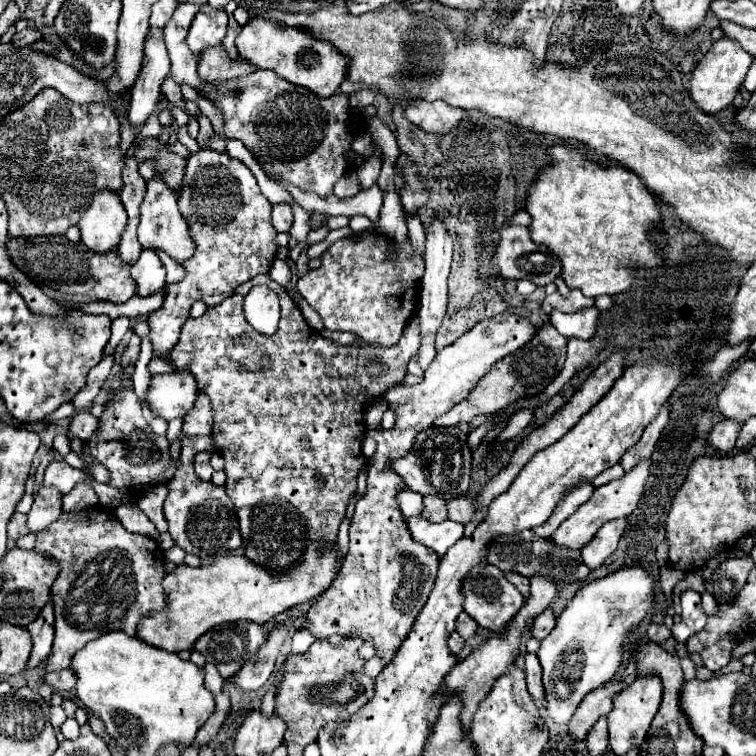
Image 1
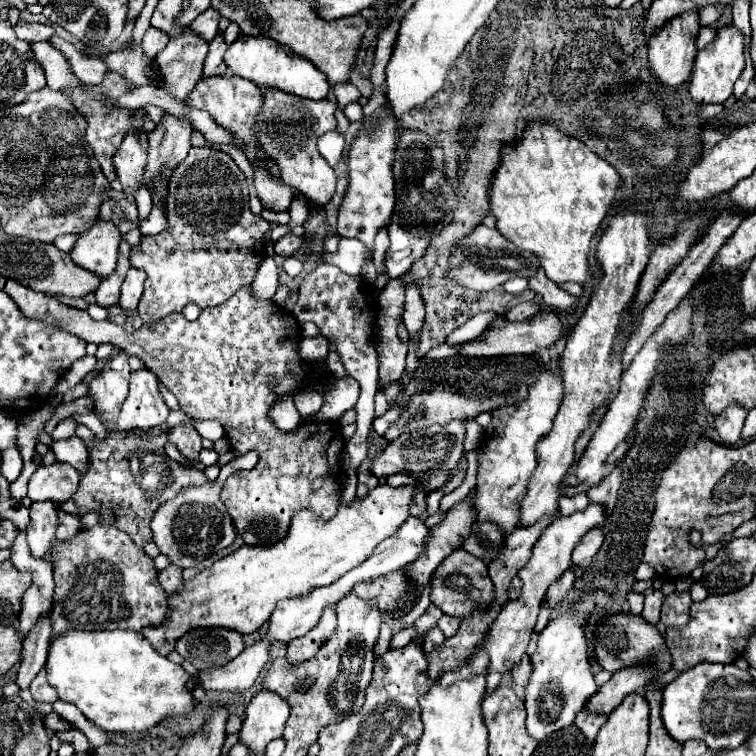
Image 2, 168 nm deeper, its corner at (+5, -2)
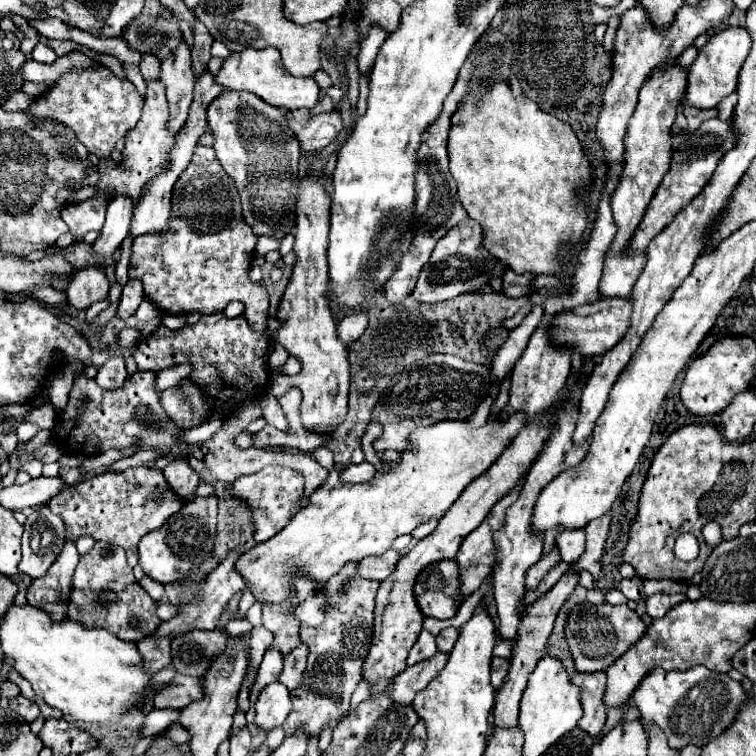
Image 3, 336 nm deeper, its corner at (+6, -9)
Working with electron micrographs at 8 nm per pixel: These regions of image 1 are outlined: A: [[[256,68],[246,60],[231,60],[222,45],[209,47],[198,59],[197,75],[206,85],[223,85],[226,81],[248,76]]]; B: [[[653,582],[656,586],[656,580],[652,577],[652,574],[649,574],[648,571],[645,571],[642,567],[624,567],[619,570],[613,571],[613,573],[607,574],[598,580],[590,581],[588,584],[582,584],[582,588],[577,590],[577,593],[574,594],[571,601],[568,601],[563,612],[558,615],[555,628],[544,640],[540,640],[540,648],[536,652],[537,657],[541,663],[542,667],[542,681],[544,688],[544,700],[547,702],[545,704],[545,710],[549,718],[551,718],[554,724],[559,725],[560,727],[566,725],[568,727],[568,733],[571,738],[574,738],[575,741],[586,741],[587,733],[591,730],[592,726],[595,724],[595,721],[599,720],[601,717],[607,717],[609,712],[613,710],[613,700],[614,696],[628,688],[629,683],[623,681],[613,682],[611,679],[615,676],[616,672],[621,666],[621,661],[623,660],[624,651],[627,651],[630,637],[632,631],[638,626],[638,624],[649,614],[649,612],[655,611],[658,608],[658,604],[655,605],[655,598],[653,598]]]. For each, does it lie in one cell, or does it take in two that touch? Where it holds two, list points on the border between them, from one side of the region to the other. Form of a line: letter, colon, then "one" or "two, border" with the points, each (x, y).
A: one
B: two, border (611, 681), (593, 689), (578, 704), (568, 721), (568, 725)

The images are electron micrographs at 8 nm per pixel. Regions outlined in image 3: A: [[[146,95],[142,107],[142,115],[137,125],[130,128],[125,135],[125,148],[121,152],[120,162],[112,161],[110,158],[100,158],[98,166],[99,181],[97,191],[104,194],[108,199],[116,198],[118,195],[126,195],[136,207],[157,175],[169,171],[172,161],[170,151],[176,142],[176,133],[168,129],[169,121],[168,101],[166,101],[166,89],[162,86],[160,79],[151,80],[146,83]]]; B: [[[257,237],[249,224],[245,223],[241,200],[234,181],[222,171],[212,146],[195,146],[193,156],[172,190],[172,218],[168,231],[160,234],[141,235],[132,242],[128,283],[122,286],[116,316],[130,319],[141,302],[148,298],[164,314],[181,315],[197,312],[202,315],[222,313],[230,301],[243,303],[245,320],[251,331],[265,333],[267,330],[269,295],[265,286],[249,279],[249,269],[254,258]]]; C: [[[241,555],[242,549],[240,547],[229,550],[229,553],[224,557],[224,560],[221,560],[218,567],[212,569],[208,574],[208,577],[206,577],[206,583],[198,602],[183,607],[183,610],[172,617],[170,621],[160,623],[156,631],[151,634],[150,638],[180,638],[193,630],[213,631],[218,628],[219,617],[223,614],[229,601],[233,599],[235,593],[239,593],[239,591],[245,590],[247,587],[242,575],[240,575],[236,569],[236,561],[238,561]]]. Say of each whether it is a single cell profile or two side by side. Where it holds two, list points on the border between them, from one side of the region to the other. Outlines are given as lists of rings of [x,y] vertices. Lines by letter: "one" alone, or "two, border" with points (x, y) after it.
A: one
B: two, border (129, 278), (135, 277), (141, 281), (146, 297)
C: one

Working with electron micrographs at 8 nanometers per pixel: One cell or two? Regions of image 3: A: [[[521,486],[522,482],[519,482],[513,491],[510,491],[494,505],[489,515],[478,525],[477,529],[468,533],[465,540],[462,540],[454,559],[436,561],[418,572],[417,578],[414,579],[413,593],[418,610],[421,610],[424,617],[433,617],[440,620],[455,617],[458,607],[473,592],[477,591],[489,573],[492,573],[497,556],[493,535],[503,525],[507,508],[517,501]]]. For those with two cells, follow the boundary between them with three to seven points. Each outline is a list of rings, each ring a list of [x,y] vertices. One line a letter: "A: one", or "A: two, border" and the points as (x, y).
A: two, border (454, 559), (458, 582), (457, 598), (454, 603), (458, 606)

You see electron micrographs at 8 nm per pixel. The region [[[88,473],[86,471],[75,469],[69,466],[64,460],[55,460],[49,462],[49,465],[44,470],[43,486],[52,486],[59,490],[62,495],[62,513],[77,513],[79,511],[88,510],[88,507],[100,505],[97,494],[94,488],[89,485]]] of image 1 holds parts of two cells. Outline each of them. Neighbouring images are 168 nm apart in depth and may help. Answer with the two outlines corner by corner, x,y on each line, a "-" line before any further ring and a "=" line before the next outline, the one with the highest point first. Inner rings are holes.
53,459
44,470
42,485
52,486
58,489
61,495
66,495
73,490
73,487
80,485
80,483
89,485
89,482
91,482
89,476
86,471
69,466
65,459
=
80,483
80,485
73,487
71,492
62,495
62,513
77,513
88,510
88,507
100,505
100,500
93,489
86,483

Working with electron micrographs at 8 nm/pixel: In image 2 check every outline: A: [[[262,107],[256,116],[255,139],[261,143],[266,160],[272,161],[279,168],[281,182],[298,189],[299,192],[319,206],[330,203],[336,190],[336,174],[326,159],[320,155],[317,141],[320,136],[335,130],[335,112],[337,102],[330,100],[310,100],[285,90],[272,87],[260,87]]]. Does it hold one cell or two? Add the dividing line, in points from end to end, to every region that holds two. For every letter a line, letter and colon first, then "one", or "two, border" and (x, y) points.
A: one

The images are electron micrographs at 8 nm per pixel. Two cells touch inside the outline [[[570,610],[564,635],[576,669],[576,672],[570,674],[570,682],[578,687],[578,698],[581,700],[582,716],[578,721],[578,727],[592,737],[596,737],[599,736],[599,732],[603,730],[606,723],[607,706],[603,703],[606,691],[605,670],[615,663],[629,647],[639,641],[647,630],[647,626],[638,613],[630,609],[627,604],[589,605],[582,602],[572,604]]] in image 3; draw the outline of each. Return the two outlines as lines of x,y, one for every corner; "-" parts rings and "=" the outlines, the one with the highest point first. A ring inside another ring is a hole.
582,602
572,604
570,610
567,623
565,623
564,635
576,672
605,672
607,667
615,663
629,647
637,643
647,630
647,626
638,613
630,609
627,604
589,605
589,603
=
573,672
570,674
570,682
578,687
578,698
581,700
582,716
578,721
578,727
592,737
599,736
606,723
607,706
603,703
606,691
605,672

